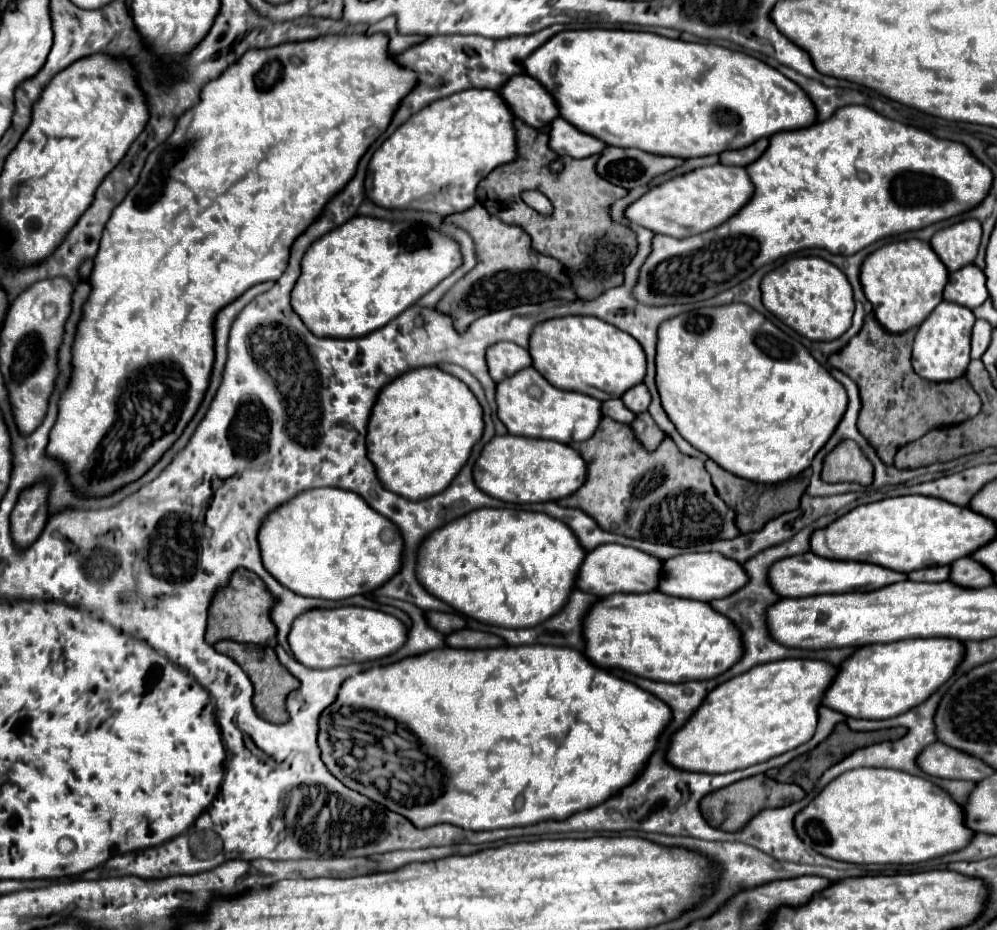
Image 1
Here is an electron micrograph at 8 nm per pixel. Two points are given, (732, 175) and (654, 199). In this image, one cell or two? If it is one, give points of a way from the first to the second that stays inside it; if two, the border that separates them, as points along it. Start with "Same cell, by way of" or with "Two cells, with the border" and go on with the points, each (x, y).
Same cell, by way of (700, 174), (681, 195), (654, 202)

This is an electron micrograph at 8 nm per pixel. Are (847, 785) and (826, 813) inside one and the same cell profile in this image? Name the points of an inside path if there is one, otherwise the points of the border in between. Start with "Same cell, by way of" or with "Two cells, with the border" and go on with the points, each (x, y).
Same cell, by way of (827, 809)

